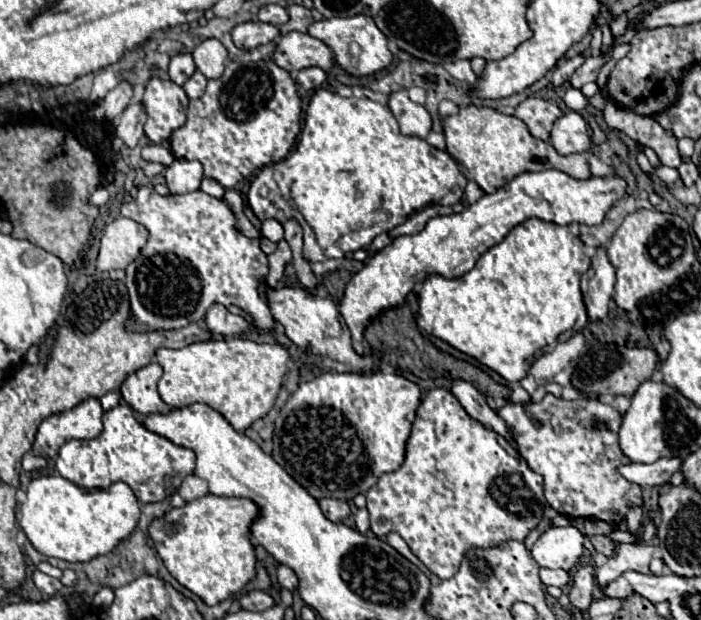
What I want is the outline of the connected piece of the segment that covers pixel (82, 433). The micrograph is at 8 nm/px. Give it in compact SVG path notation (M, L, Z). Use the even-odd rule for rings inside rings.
M88 397L70 411L46 417L36 433L34 453L56 457L58 449L70 439L94 439L102 433L102 405Z

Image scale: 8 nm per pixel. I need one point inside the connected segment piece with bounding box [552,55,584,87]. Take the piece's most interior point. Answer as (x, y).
(564, 71)

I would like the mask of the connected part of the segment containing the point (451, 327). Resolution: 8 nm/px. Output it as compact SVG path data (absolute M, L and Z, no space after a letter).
M528 219L528 221L520 223L520 225L516 225L516 227L504 237L502 243L490 247L490 249L476 261L474 269L468 271L468 273L464 273L462 277L446 279L446 277L442 277L442 275L428 275L428 277L424 279L424 285L422 285L422 291L420 291L420 299L418 299L420 307L418 307L418 313L416 313L416 325L418 325L420 331L424 331L424 333L428 333L428 335L434 335L434 337L438 337L438 339L450 343L454 349L458 349L458 351L462 351L462 353L466 353L466 355L478 359L482 365L490 367L492 371L496 371L498 375L502 375L506 381L520 381L520 379L528 373L532 361L536 359L536 357L534 357L536 351L540 351L540 349L544 349L546 345L554 343L560 333L572 329L574 323L576 323L576 313L578 313L578 317L584 313L582 293L580 293L580 289L578 289L578 293L576 293L576 285L580 285L580 277L590 269L590 259L584 255L582 247L584 247L584 243L579 236L572 235L572 233L568 231L568 227L560 227L560 225L554 225L554 223L546 223L546 221L540 221L540 219Z

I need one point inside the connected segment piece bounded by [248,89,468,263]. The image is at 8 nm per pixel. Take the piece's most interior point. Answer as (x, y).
(354, 175)

